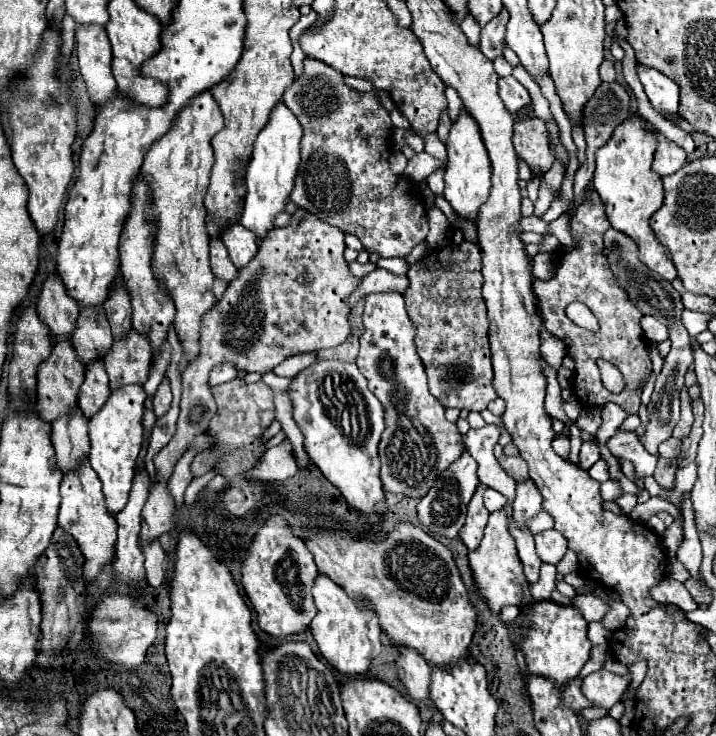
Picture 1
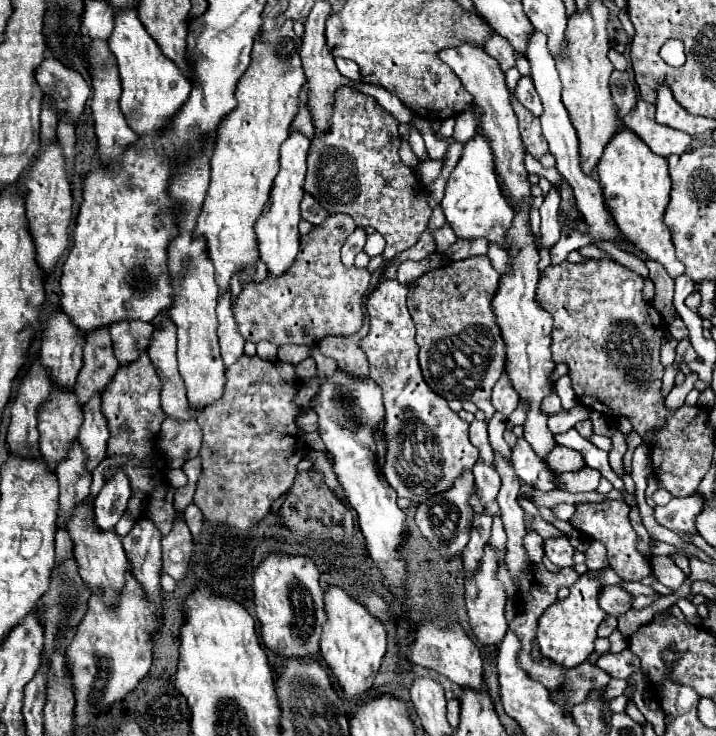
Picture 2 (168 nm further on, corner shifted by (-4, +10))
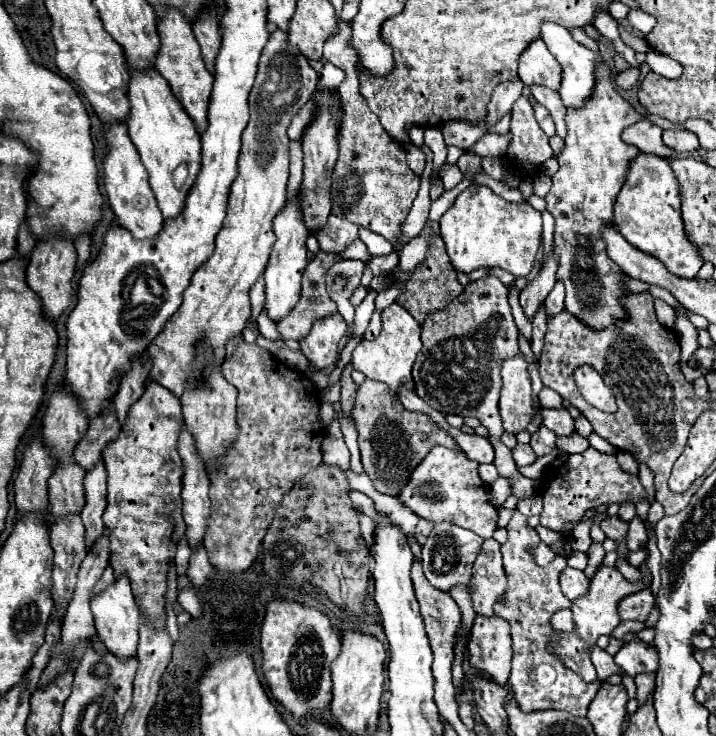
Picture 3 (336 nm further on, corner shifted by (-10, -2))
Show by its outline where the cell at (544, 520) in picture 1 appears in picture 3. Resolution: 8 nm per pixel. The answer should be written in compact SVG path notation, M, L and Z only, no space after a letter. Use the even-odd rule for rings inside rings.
M520 512L512 514L508 522L508 542L502 546L502 560L504 572L508 578L508 590L504 594L506 602L496 602L496 616L504 618L510 624L510 638L512 638L512 674L508 680L508 690L520 704L524 712L536 710L566 710L574 716L586 716L590 702L594 700L600 682L584 682L566 666L552 666L556 670L556 678L550 686L542 686L536 676L536 668L540 664L548 664L548 644L556 630L552 628L550 620L556 610L572 608L572 602L560 590L560 572L567 566L567 560L557 555L548 566L536 566L534 558L526 552L526 548L534 542L540 542L534 528L526 526L526 516Z

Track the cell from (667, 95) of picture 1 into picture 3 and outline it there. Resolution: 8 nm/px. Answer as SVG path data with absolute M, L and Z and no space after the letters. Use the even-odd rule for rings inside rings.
M666 130L664 144L670 146L674 152L694 152L700 148L696 134L686 130Z

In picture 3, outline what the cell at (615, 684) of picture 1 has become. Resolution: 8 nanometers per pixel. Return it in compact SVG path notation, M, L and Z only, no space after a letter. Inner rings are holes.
M632 640L618 650L618 654L614 656L614 662L622 666L630 676L636 676L640 672L656 672L658 652L652 644Z

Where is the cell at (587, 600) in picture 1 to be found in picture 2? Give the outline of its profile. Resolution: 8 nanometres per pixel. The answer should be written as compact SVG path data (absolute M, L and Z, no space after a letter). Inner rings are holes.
M604 586L600 596L598 596L598 602L600 602L600 608L606 614L616 616L616 618L632 608L630 606L632 596L624 588L620 588L620 586Z

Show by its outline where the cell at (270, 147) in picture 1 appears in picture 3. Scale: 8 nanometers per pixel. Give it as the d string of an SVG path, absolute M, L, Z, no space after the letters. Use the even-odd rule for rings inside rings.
M296 196L284 210L280 210L280 214L274 220L274 236L276 242L272 246L270 252L270 260L264 272L266 278L266 302L264 308L268 312L268 318L272 322L278 322L280 318L284 318L300 300L300 282L302 282L302 274L304 268L308 264L308 250L306 250L306 238L308 238L308 230L302 224L302 210L300 210L300 198Z

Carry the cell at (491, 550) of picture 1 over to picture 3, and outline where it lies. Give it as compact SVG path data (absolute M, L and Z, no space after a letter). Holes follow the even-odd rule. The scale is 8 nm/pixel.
M476 616L470 632L468 652L472 668L480 670L500 686L508 682L512 648L510 648L510 628L506 620L498 616L492 618Z

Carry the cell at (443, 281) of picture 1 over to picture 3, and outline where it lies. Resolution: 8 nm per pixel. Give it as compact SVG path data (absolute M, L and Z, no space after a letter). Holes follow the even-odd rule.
M494 276L470 282L446 310L426 318L422 324L422 344L412 366L414 392L442 414L476 416L490 432L498 474L512 480L512 494L516 498L530 498L536 492L534 480L518 474L512 452L500 442L500 434L504 432L498 414L500 364L518 354L518 328L508 304L508 288Z

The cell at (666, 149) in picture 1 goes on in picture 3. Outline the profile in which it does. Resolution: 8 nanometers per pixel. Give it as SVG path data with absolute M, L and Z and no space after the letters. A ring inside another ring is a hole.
M642 118L638 120L636 124L628 126L624 132L622 132L622 138L636 146L640 152L644 154L654 154L654 156L660 156L660 158L670 158L674 152L672 148L668 148L664 142L662 142L662 128L652 124L650 120Z

